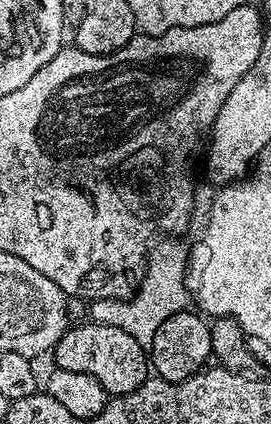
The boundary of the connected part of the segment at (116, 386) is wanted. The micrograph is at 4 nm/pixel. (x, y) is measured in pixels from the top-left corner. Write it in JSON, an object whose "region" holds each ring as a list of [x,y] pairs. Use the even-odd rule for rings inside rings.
{"region":[[[117,322],[109,324],[78,324],[67,327],[66,333],[55,343],[52,349],[54,368],[73,370],[79,374],[92,374],[100,386],[109,392],[111,397],[123,396],[136,390],[148,378],[148,352],[126,328]]]}

